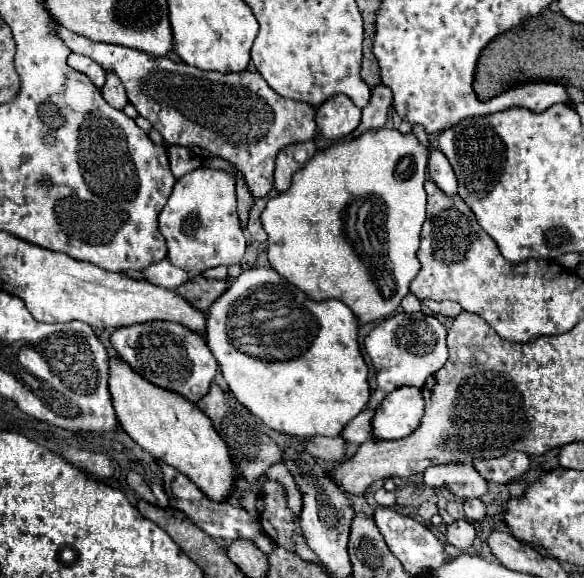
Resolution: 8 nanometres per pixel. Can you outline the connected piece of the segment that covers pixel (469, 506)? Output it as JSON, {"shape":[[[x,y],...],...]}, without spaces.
{"shape":[[[468,498],[468,500],[464,500],[464,512],[470,520],[480,520],[486,516],[486,506],[478,498]]]}

